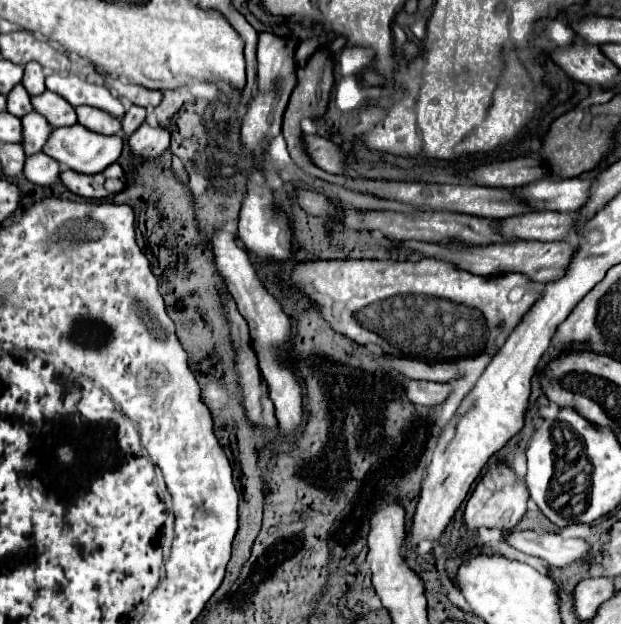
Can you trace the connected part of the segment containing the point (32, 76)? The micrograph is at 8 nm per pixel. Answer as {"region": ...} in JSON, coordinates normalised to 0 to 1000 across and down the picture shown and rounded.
{"region":[[[45,99],[45,103],[39,106],[39,125],[35,125],[35,135],[39,135],[39,141],[45,144],[48,154],[68,151],[68,147],[74,144],[68,106],[58,103],[58,99]]]}

